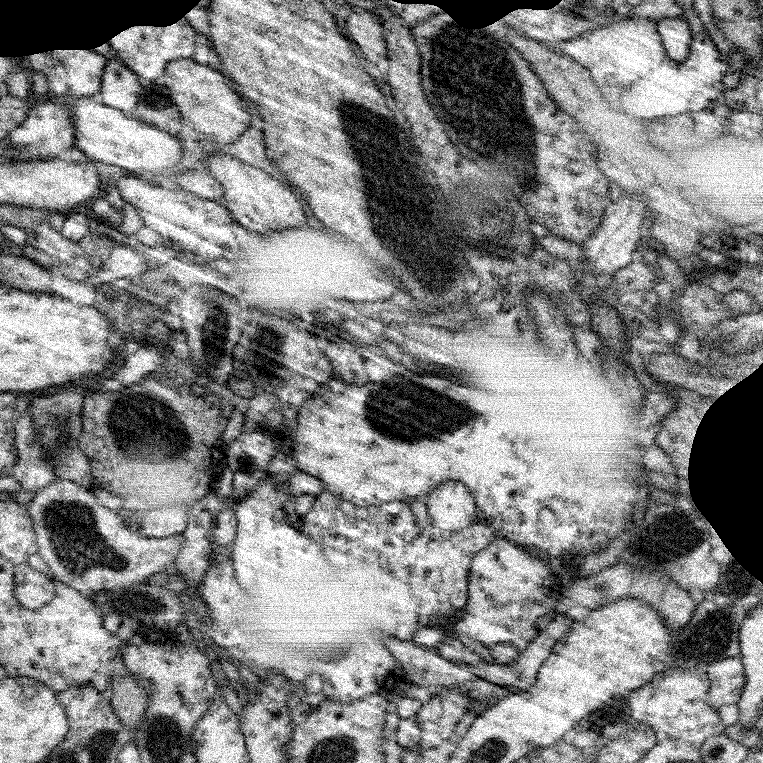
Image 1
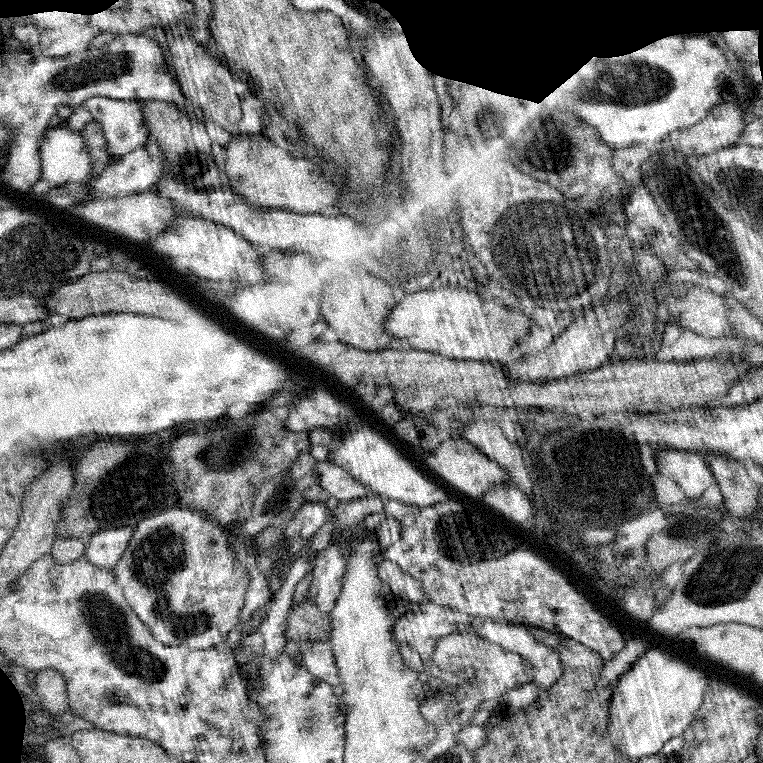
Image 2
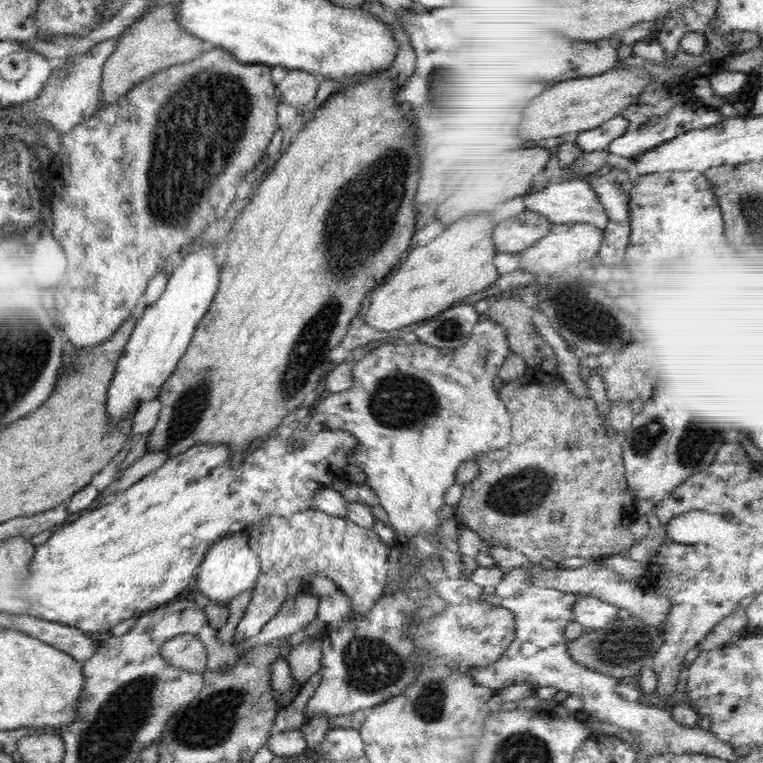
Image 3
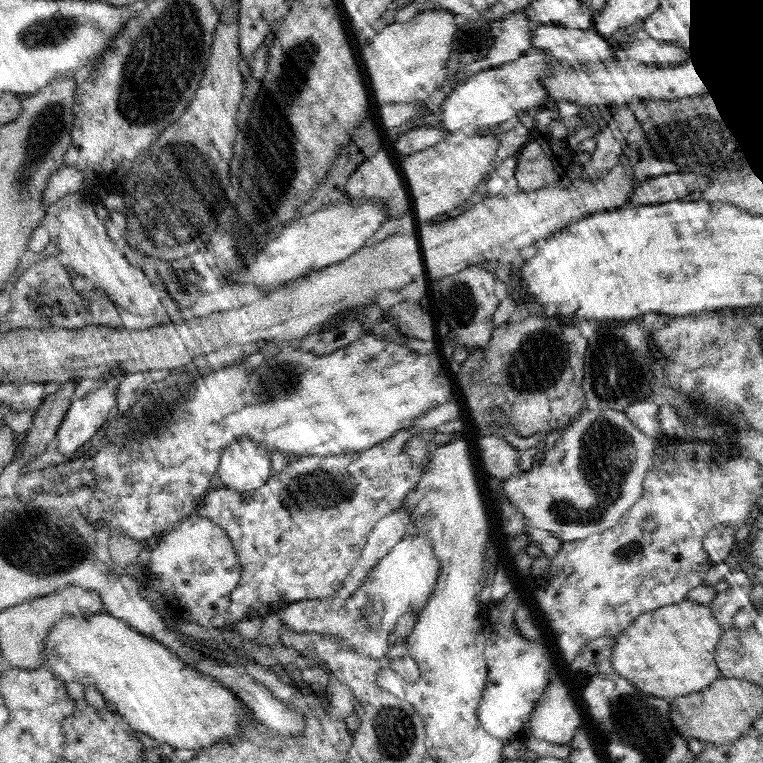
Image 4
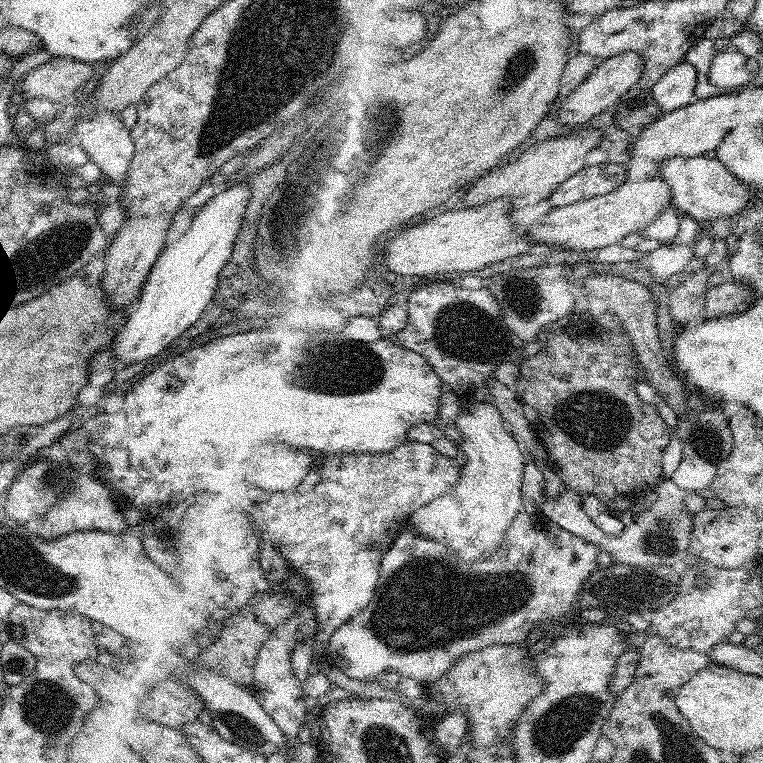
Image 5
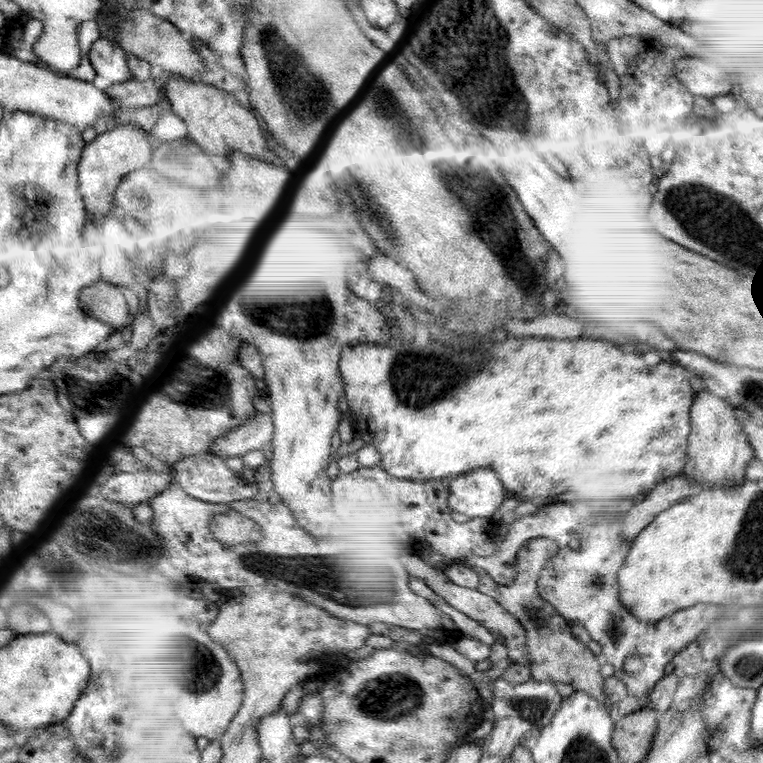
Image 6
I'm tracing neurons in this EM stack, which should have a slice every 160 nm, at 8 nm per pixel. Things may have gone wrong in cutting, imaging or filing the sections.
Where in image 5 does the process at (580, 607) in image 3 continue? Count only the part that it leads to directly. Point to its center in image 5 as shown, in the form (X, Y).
(596, 512)

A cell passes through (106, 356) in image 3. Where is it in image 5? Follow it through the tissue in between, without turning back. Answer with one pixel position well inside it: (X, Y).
(28, 368)

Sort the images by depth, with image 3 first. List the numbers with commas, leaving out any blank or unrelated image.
3, 6, 5, 1, 4, 2

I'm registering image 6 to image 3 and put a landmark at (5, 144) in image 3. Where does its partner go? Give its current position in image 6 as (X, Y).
(647, 41)

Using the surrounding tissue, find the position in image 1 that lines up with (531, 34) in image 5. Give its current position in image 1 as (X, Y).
(262, 34)

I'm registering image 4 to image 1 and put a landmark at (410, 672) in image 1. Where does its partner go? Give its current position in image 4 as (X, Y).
(311, 644)

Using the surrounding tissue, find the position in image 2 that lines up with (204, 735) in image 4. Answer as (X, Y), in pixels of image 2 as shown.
(631, 737)

